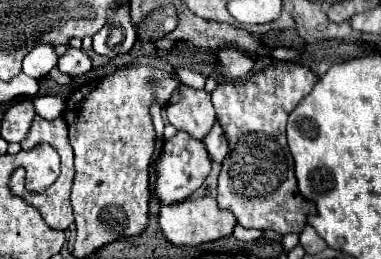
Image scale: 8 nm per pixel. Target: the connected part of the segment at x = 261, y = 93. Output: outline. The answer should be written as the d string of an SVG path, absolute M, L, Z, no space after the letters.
M280 61L250 75L244 81L224 81L212 93L212 103L218 113L218 123L224 129L224 135L230 143L230 153L222 163L222 173L218 179L216 201L220 209L234 211L242 227L248 227L248 229L254 227L262 231L272 229L282 235L302 233L304 225L308 223L308 215L316 213L316 205L304 199L296 185L294 159L286 143L286 121L288 121L290 111L308 95L308 91L314 89L318 81L320 81L318 73L314 73L310 67Z

